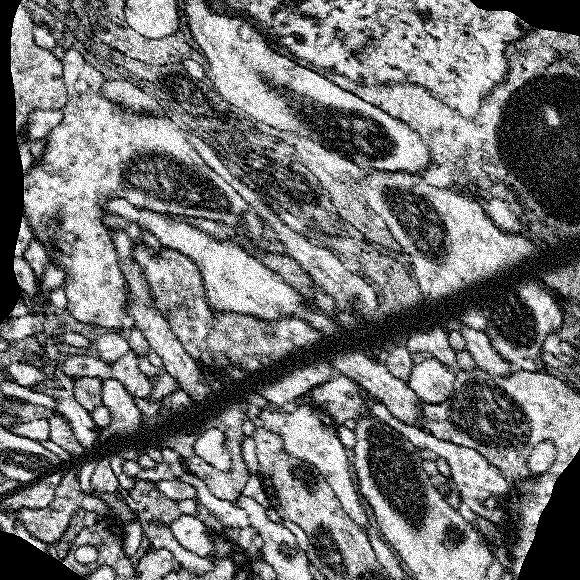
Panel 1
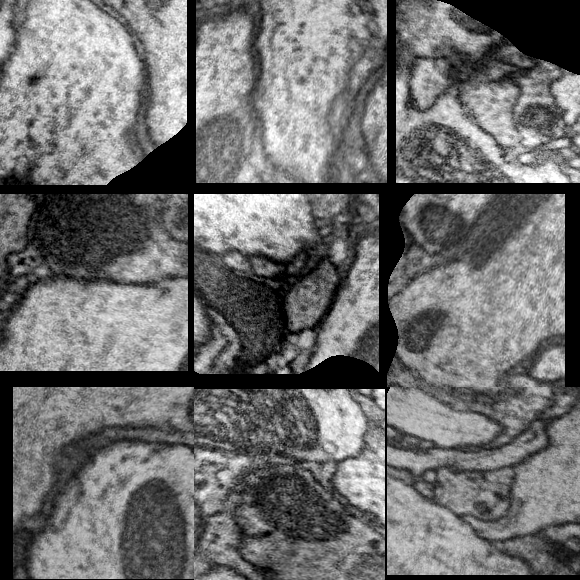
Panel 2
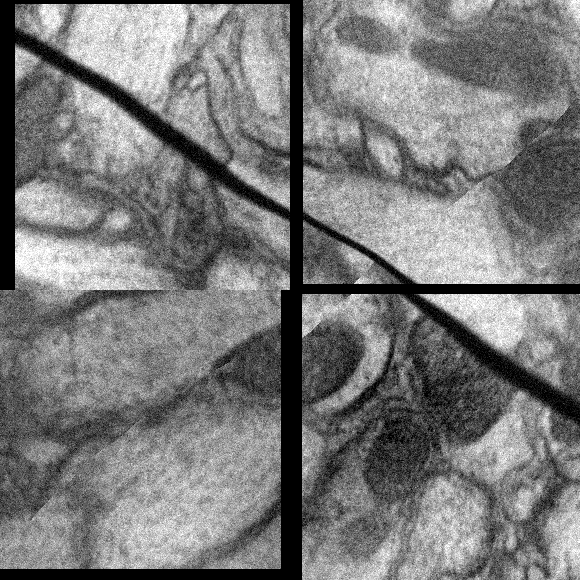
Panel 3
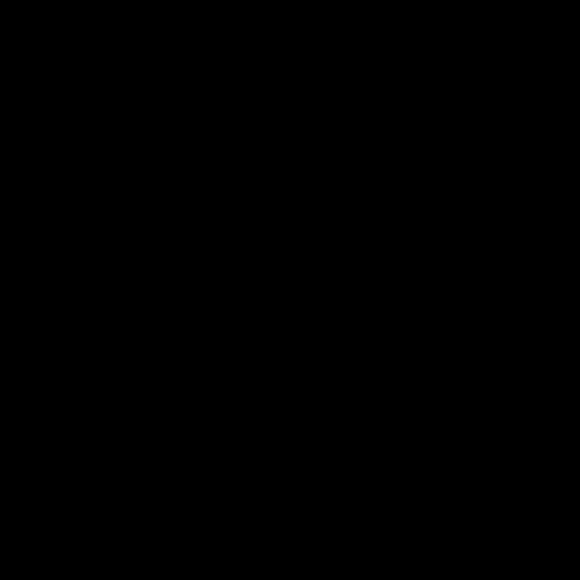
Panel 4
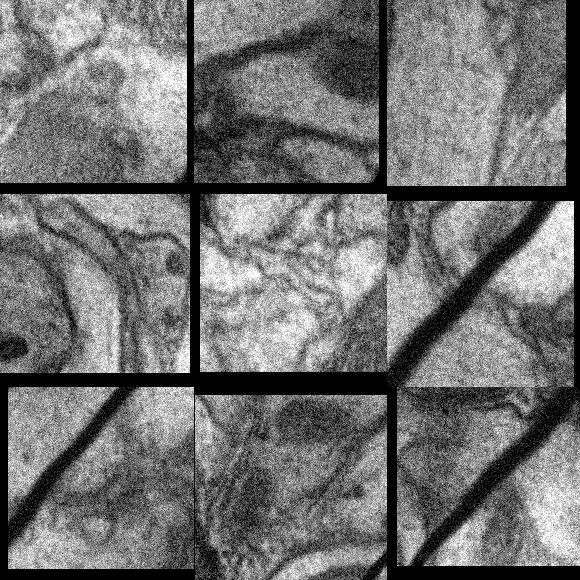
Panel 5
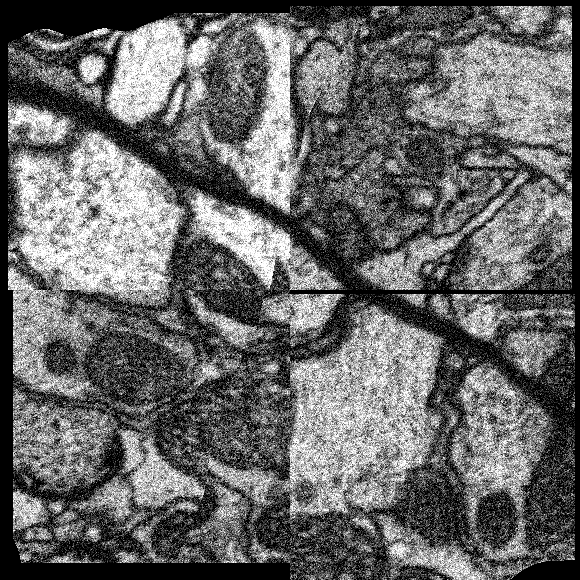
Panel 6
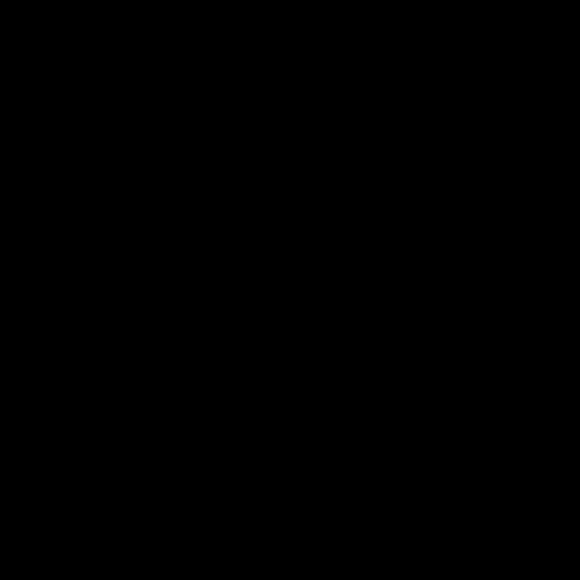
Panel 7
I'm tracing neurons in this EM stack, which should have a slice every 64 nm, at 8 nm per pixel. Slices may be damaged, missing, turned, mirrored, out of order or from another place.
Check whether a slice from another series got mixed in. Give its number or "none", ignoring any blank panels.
1

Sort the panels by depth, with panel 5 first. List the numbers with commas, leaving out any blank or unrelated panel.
5, 2, 3, 6

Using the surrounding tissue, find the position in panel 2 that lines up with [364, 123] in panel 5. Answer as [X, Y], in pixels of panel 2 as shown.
[335, 345]

